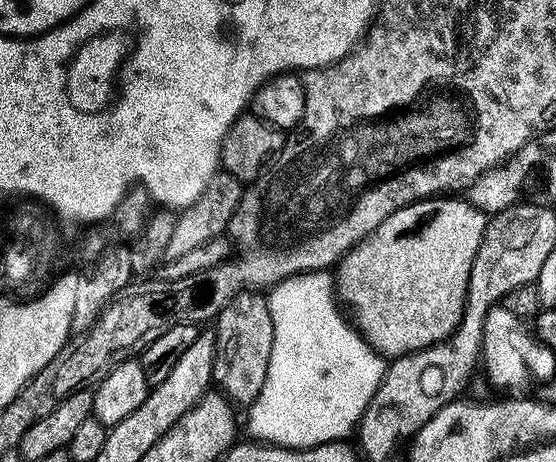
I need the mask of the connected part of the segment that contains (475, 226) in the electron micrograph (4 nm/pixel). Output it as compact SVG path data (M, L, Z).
M429 198L427 200L416 200L412 204L402 206L386 218L374 231L361 240L340 259L339 264L334 268L334 292L337 297L344 299L346 307L352 311L351 319L354 327L364 338L364 343L371 348L373 353L385 358L395 358L397 356L409 356L412 352L417 352L420 348L428 348L431 344L436 344L439 340L445 340L452 335L460 326L460 319L464 316L464 303L468 297L468 283L470 282L470 270L474 266L474 258L478 254L478 246L484 237L484 231L488 225L489 217L480 209L469 204L464 198Z

